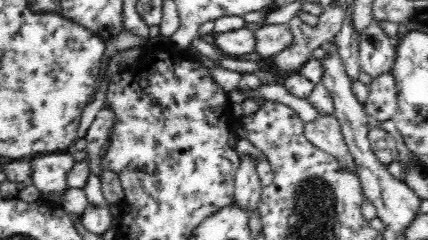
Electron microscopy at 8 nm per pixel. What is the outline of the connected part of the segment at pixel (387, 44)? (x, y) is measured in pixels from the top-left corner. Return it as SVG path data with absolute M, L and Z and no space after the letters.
M374 22L359 34L359 63L361 70L372 78L390 73L396 60L396 49L390 36Z

